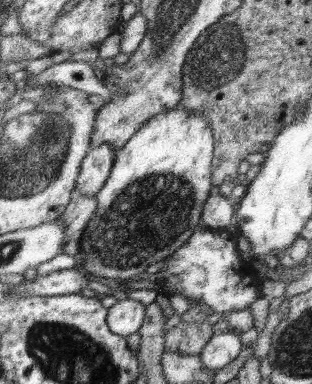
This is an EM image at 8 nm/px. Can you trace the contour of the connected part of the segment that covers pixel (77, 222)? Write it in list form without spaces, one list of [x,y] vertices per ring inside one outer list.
[[[78,194],[73,196],[65,212],[59,218],[66,224],[66,239],[63,240],[63,246],[69,239],[79,238],[82,235],[97,209],[97,204],[96,196],[79,196]]]

